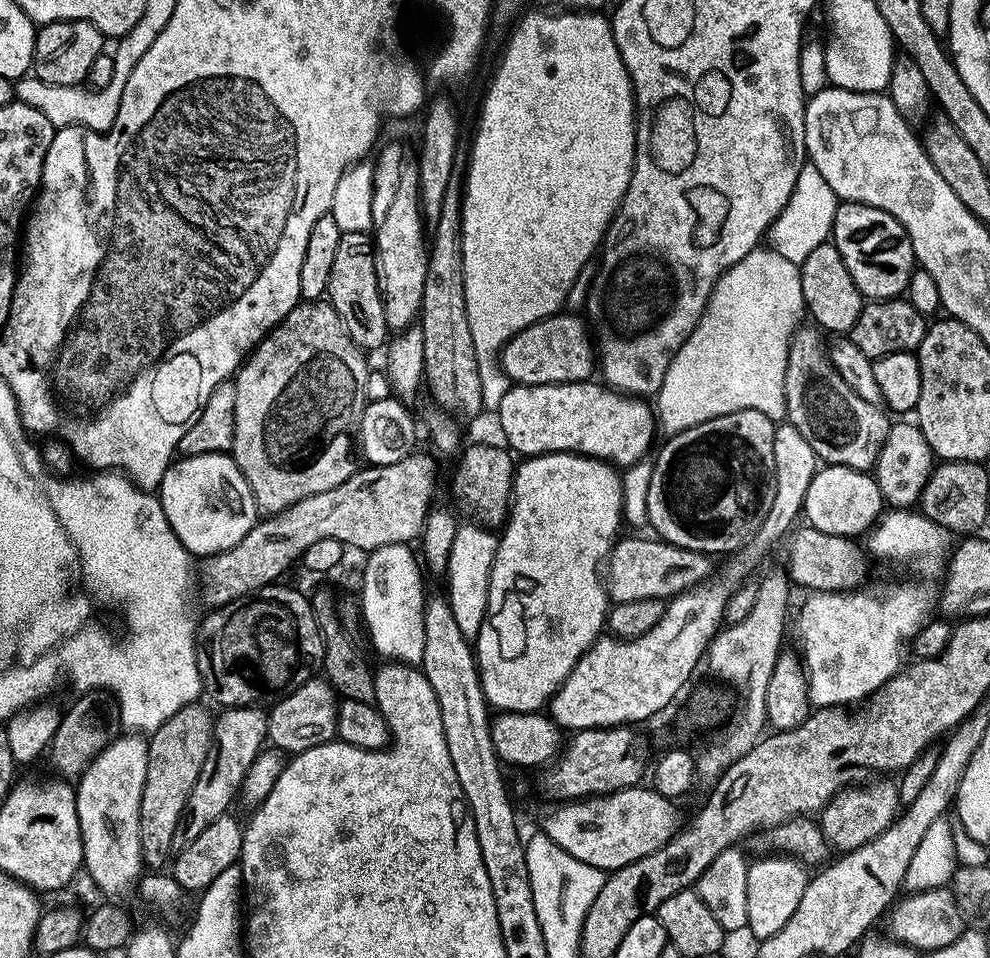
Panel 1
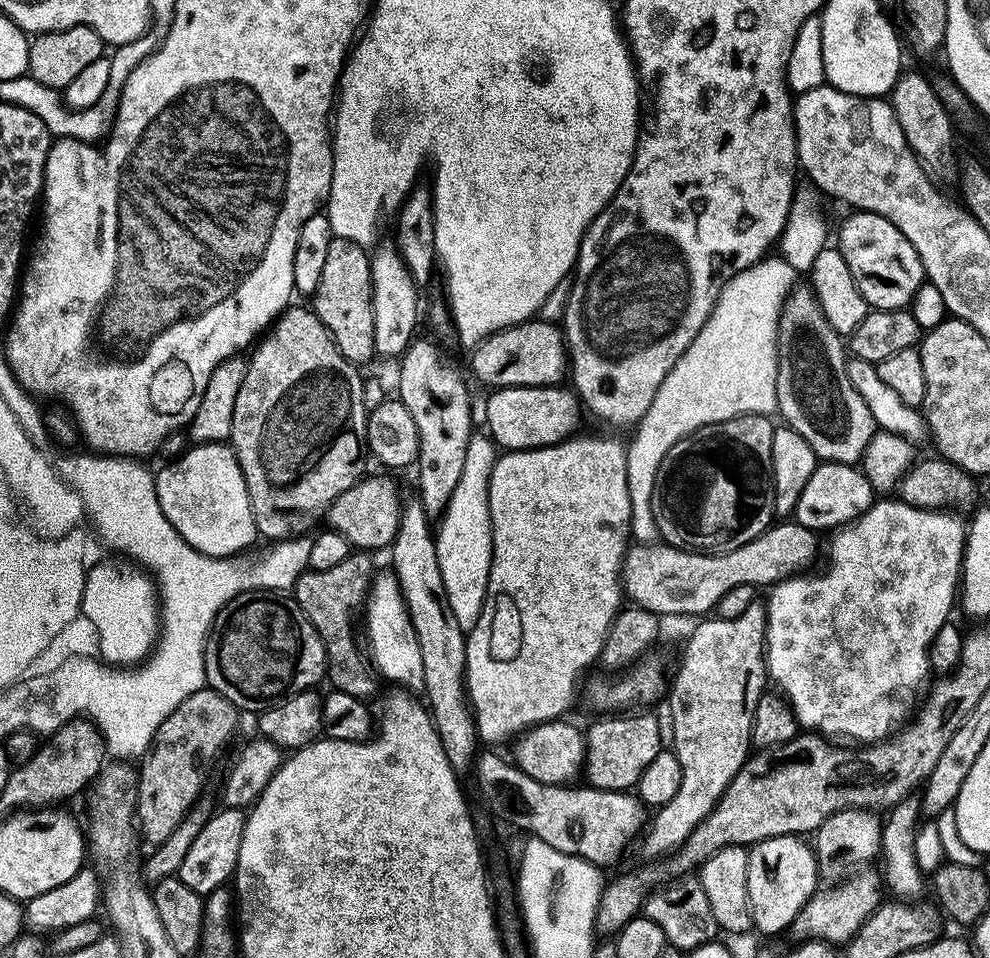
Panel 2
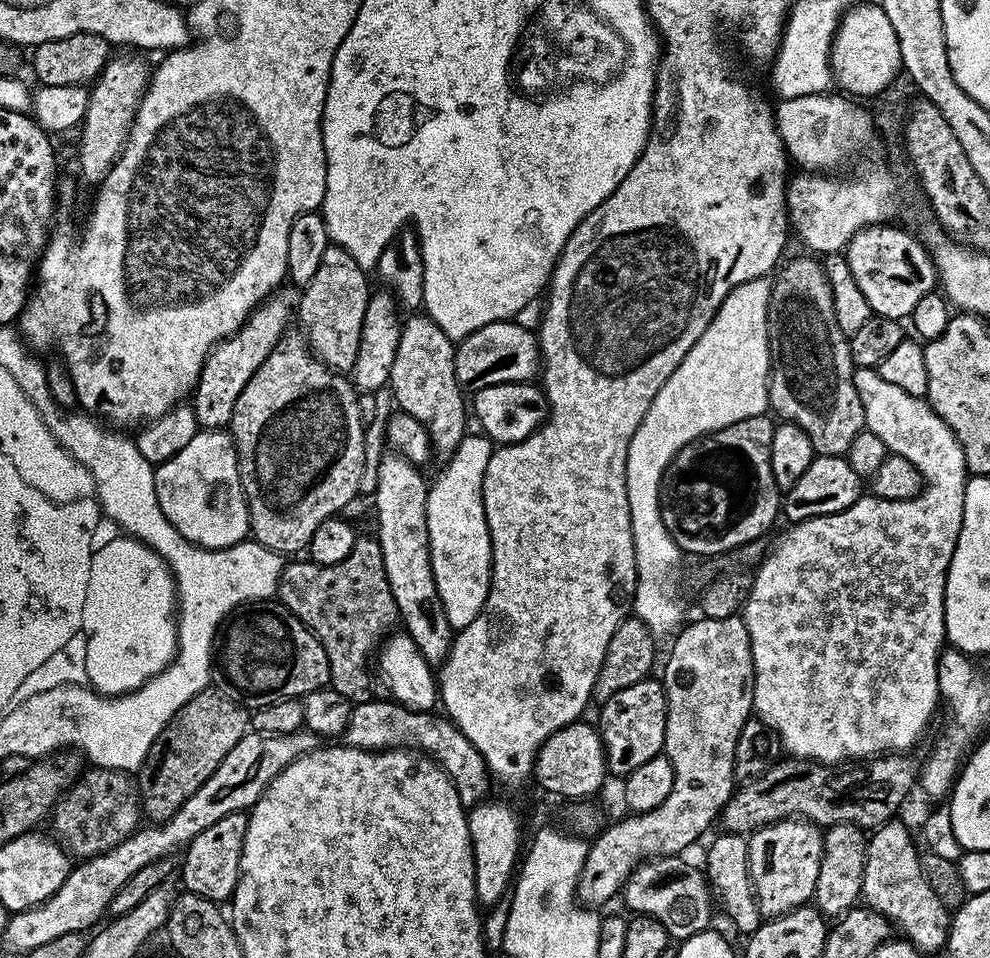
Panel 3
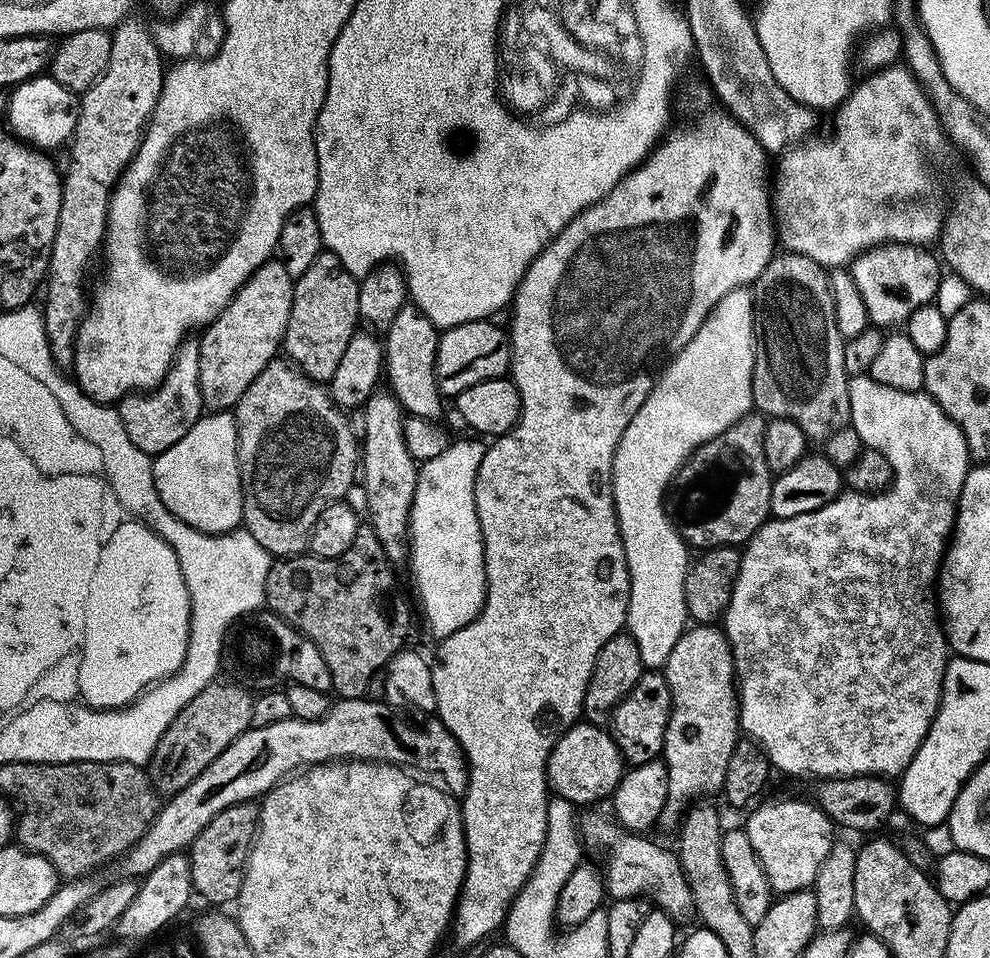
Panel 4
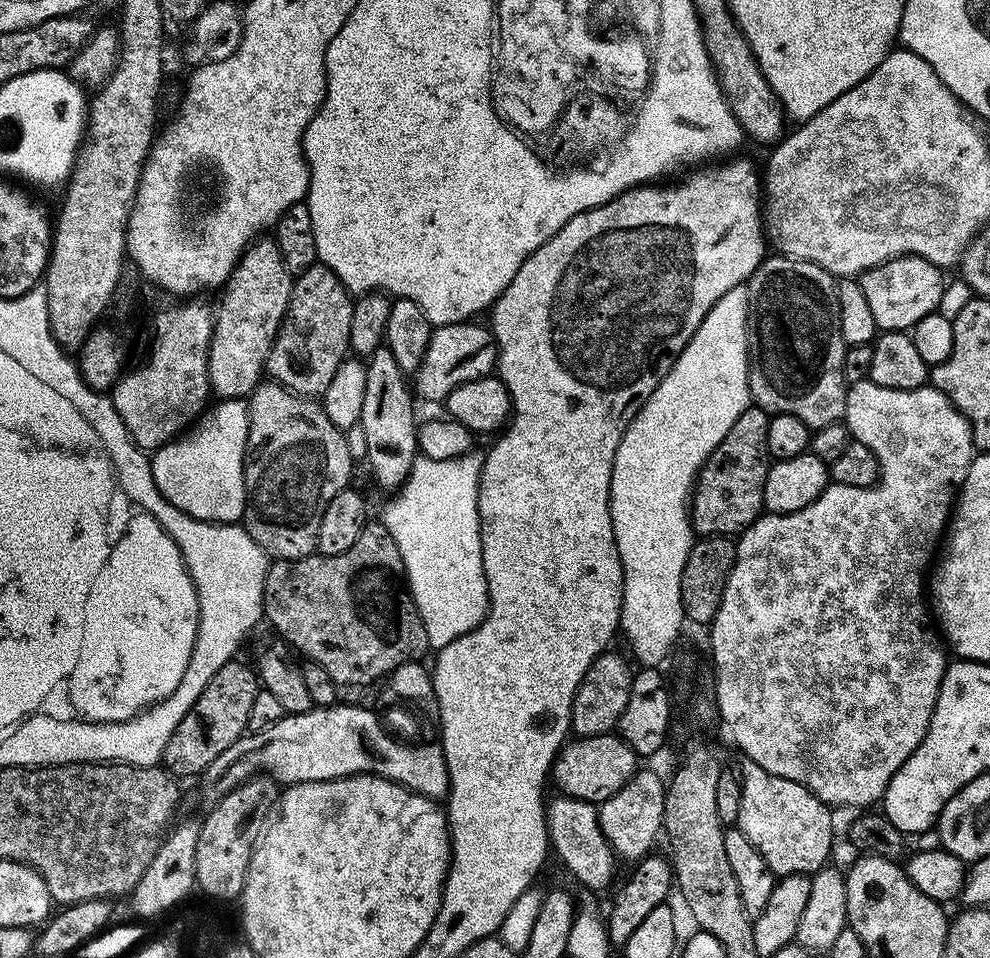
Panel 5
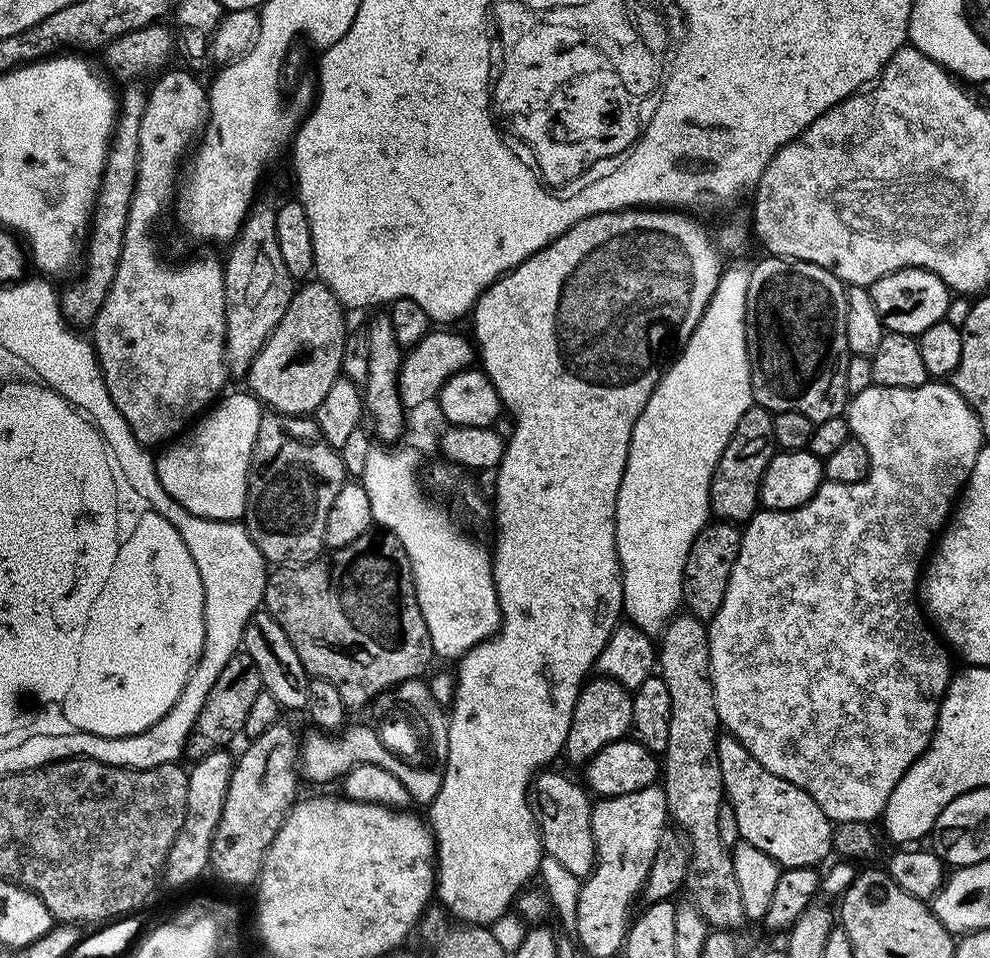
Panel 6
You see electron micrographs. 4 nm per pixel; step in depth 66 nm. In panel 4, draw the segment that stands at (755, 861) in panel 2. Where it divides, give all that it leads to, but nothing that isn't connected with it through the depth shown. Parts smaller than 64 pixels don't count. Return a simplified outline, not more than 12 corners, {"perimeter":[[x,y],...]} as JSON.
{"perimeter":[[764,800],[743,830],[773,893],[812,888],[832,820]]}

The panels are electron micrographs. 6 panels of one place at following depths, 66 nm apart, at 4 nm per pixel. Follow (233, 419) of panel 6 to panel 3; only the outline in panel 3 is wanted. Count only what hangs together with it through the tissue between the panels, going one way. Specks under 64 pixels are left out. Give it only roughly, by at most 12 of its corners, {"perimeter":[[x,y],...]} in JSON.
{"perimeter":[[230,431],[155,465],[162,514],[193,544],[249,535]]}

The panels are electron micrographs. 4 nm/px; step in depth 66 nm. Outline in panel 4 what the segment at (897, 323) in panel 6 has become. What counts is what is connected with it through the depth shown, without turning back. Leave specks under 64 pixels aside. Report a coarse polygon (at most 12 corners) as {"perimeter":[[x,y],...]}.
{"perimeter":[[877,244],[850,271],[869,317],[907,321],[935,301],[937,257]]}

